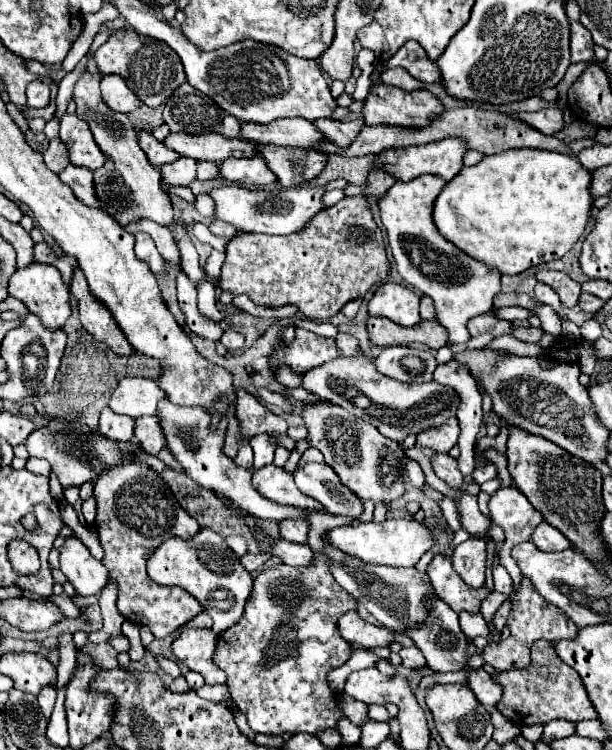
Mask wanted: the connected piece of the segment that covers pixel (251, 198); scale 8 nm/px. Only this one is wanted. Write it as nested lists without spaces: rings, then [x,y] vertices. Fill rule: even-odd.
[[[236,184],[232,186],[220,186],[210,192],[210,196],[216,202],[216,218],[232,224],[234,228],[246,230],[246,232],[262,232],[262,234],[294,234],[306,228],[306,224],[324,208],[322,196],[324,196],[324,186],[318,188],[280,188],[280,190],[270,190],[268,188],[240,188]]]

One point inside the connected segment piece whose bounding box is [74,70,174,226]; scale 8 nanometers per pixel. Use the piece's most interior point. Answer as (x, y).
(129, 187)

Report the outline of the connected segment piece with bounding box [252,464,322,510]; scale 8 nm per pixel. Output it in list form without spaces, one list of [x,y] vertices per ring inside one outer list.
[[[268,464],[254,472],[252,478],[254,488],[266,496],[272,502],[278,504],[290,504],[290,506],[300,506],[300,508],[312,508],[312,510],[322,510],[322,504],[318,504],[314,498],[302,494],[298,486],[294,484],[294,478],[290,472],[276,464]]]

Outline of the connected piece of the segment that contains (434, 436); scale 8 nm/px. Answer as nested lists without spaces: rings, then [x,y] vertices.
[[[456,418],[446,420],[446,424],[438,428],[430,428],[430,432],[418,432],[418,444],[422,448],[430,448],[432,452],[448,452],[460,434],[460,426]]]

